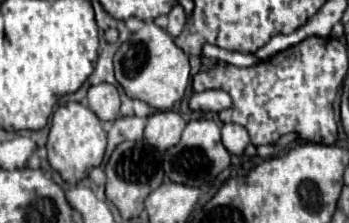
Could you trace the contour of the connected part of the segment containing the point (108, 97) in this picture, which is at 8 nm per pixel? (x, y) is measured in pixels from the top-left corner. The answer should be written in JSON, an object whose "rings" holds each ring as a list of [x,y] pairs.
{"rings":[[[110,83],[92,85],[88,89],[88,107],[96,113],[100,121],[114,121],[120,109],[120,95],[118,89]]]}

